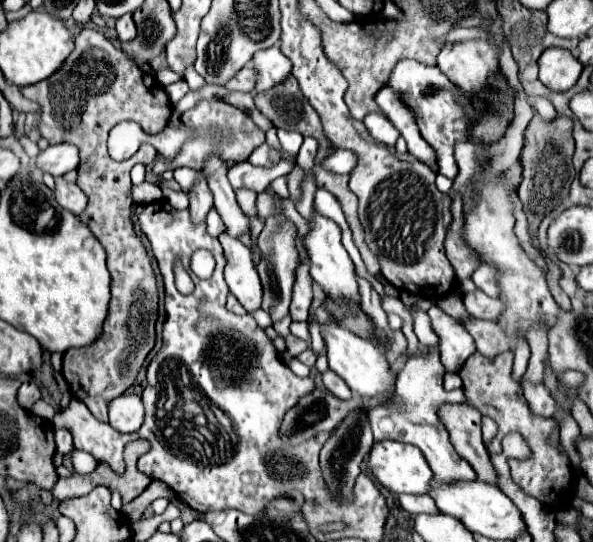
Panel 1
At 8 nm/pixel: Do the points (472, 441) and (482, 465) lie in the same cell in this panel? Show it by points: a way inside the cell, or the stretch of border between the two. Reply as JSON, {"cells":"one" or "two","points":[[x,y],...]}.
{"cells":"one","points":[[484,455]]}

